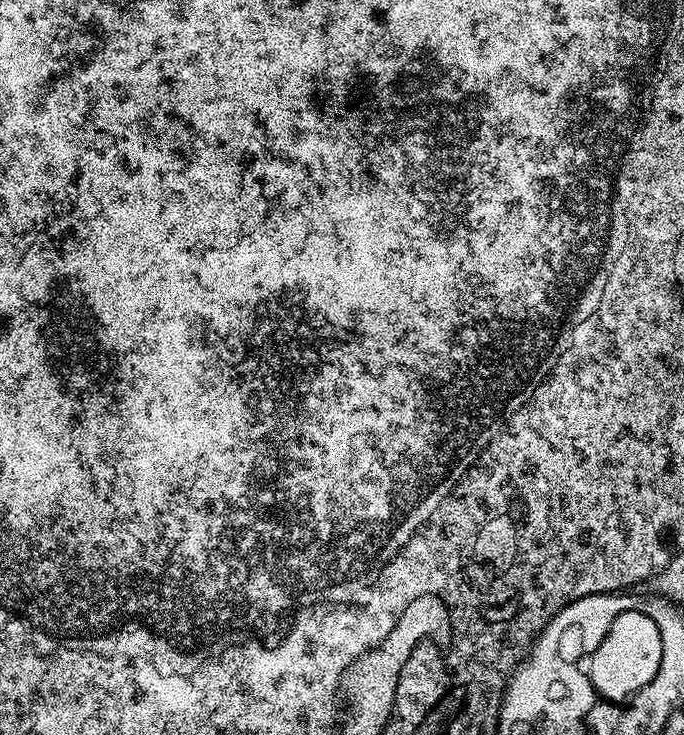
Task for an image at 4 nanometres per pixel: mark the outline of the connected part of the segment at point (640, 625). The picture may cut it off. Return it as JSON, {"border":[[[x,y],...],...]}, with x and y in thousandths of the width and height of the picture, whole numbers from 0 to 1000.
{"border":[[[934,829],[906,835],[860,898],[857,913],[873,946],[890,956],[911,956],[928,947],[965,914],[969,878],[971,863],[946,835]]]}

